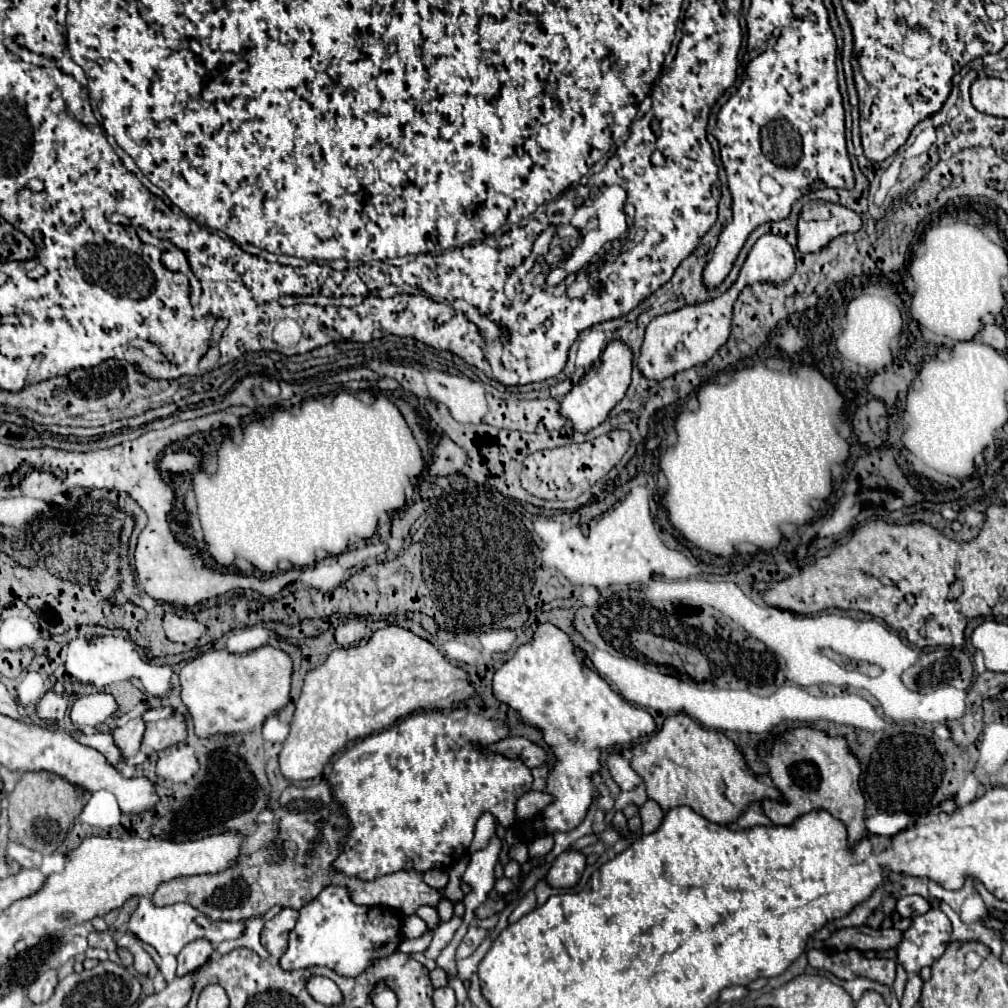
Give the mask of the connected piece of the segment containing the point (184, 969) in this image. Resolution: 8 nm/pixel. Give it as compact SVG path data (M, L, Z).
M194 940L192 944L184 946L178 954L178 970L176 976L194 974L200 966L208 962L208 958L214 954L214 946L208 944L208 940Z

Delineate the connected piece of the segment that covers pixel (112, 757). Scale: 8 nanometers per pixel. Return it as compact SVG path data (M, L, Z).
M80 732L76 738L78 738L82 744L86 744L86 746L90 746L90 748L96 748L100 754L104 754L106 760L108 760L112 766L116 766L116 764L120 762L120 750L116 748L116 744L114 744L114 740L112 740L110 734L94 732L94 734L86 736L86 734Z

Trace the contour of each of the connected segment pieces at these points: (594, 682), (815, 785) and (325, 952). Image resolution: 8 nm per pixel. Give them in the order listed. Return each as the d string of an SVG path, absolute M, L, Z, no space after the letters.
M540 624L532 636L532 642L518 646L516 654L508 662L504 662L502 668L496 670L494 680L492 680L492 692L498 702L516 710L524 724L540 730L544 744L554 754L554 764L548 770L548 780L544 788L544 792L554 796L554 800L536 818L514 822L512 826L516 834L520 836L520 842L524 842L526 846L532 840L536 840L536 836L554 834L554 832L570 832L584 820L592 800L598 798L598 790L592 778L594 774L600 772L602 750L616 744L630 744L634 740L652 736L656 732L654 718L644 708L632 706L626 700L622 700L604 678L600 678L596 672L592 672L584 664L584 654L576 650L568 634L564 634L560 628L552 624Z
M812 728L788 730L782 740L772 746L762 746L762 756L770 768L774 786L782 792L784 802L764 800L762 810L776 826L790 826L796 816L826 810L834 818L842 820L848 830L850 846L858 844L866 836L864 828L864 796L858 786L860 762L848 748L848 742L840 736L830 738L824 732Z
M344 886L324 888L312 902L300 908L300 918L288 936L288 950L280 958L284 970L328 966L340 976L360 976L372 960L392 956L400 946L400 924L404 914L392 908L358 906Z

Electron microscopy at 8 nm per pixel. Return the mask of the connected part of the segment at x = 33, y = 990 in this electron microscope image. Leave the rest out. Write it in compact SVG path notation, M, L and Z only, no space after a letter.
M54 970L42 972L42 974L30 984L30 988L28 988L28 1000L34 1002L34 1004L46 1002L46 1000L52 996L56 984L58 984L58 978L56 978L56 972L54 972Z

